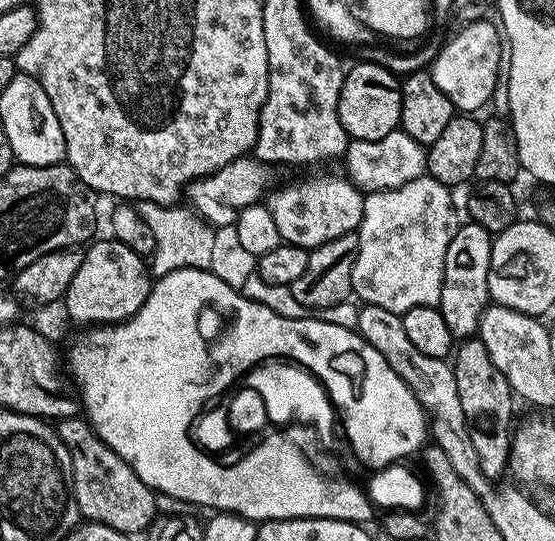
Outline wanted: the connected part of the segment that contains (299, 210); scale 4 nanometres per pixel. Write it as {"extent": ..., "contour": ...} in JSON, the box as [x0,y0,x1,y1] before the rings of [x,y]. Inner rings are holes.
{"extent":[266,173,365,251],"contour":[[[343,173],[316,174],[309,182],[284,186],[266,198],[266,207],[280,233],[281,243],[314,251],[338,236],[355,234],[360,229],[365,195]]]}

